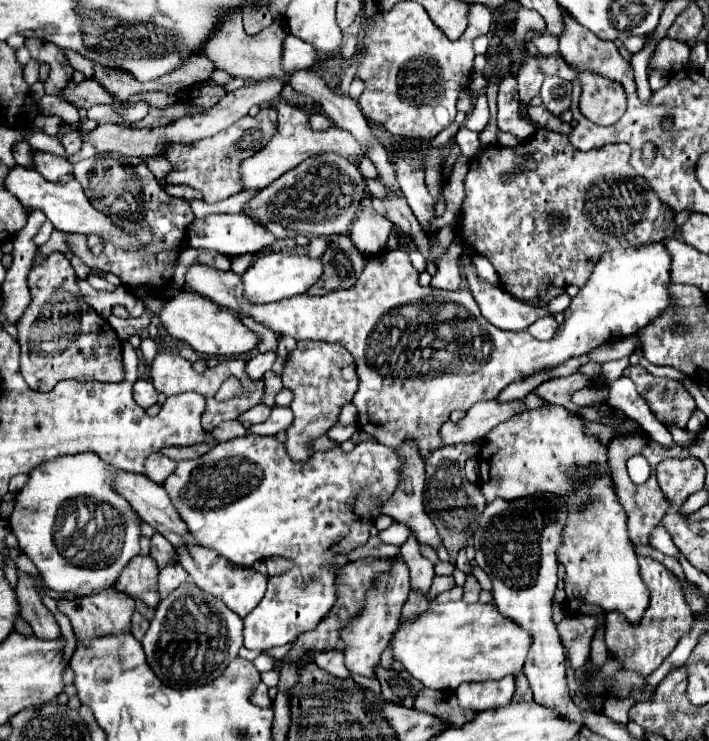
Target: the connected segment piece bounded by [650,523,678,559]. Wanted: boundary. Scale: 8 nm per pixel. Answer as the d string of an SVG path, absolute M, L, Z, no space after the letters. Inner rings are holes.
M658 523L652 529L652 533L650 533L650 545L656 547L658 551L662 551L662 553L666 553L666 555L670 555L674 559L678 559L678 549L676 549L670 533L666 531L666 527L662 523Z

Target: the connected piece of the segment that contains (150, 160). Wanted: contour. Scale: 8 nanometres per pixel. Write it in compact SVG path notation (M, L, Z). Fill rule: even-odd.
M162 155L146 157L146 159L144 159L144 163L148 163L148 165L150 165L148 169L152 169L152 173L154 173L156 177L166 177L166 173L170 171L170 163L168 163L168 161L164 161L164 157L162 157Z

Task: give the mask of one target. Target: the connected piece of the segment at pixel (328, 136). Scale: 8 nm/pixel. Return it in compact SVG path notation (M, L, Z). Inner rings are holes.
M284 101L272 103L272 107L278 111L276 133L264 145L264 149L256 151L252 157L248 157L240 163L240 177L242 177L244 189L264 189L268 183L276 181L280 175L294 169L298 163L302 163L306 157L310 157L314 153L326 151L326 153L338 153L342 157L352 157L352 159L358 159L364 155L364 149L358 145L358 141L348 131L344 131L340 127L330 127L328 131L312 131L306 125L308 115L302 109L292 107Z

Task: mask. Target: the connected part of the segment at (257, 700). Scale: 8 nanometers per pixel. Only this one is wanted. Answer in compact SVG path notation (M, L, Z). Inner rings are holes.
M260 683L260 685L256 687L256 691L254 691L254 695L250 697L250 701L252 701L254 705L258 705L258 707L270 707L272 701L270 701L270 695L268 695L268 687L266 687L264 683Z

